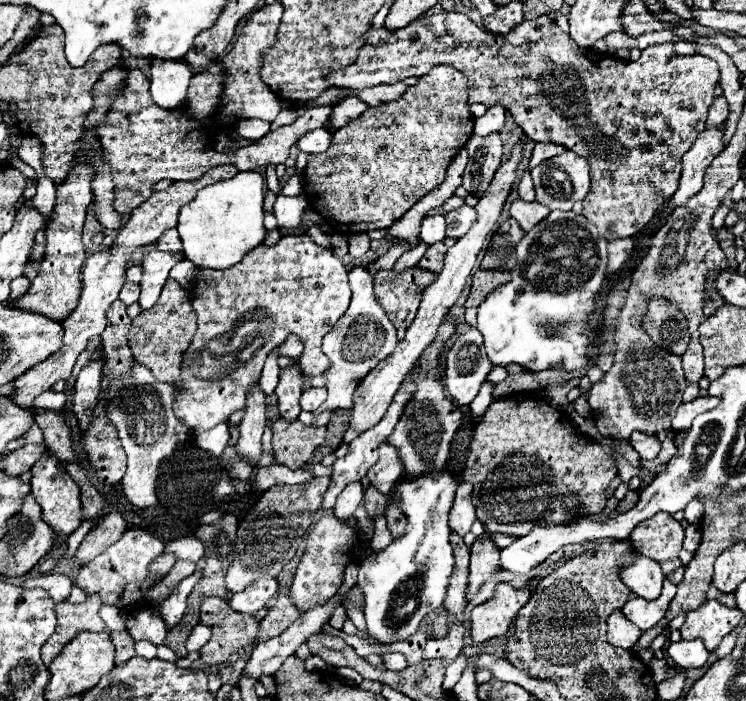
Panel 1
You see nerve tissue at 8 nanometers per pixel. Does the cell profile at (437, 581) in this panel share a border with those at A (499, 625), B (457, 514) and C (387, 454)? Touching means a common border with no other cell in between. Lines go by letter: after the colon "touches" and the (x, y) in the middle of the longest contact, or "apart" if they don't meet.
A: apart
B: touches (451, 508)
C: touches (396, 485)

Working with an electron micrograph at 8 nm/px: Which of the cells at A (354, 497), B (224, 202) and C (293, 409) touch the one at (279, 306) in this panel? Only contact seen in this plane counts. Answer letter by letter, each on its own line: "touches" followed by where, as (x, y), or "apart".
A: apart
B: touches (232, 265)
C: touches (300, 368)

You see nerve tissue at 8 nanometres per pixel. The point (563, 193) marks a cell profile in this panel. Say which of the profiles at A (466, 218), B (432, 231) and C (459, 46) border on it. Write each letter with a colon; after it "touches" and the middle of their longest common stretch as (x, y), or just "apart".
A: apart
B: apart
C: touches (588, 166)

